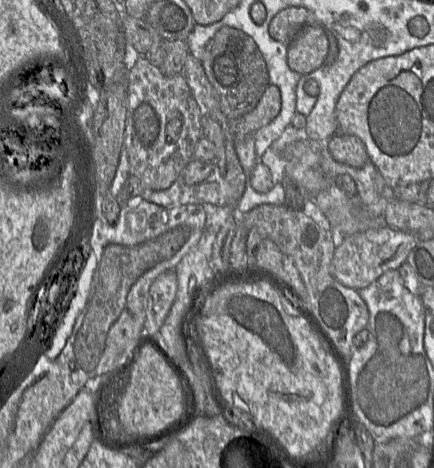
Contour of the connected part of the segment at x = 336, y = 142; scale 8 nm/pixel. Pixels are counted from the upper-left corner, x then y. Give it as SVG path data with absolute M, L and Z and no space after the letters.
M337 133L326 145L331 156L345 165L361 168L369 161L365 145L357 136Z

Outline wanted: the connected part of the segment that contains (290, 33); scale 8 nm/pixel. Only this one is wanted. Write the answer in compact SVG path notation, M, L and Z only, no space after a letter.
M288 7L273 17L269 33L274 40L288 46L304 26L310 25L321 25L311 10L304 7Z

